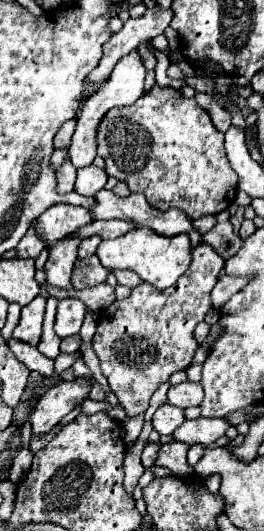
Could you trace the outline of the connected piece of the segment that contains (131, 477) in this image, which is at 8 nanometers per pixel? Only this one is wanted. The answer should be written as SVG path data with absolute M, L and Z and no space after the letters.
M145 422L142 432L135 441L132 449L125 454L124 460L124 486L129 496L133 496L133 490L142 476L145 468L141 464L141 454L145 447L146 441L149 438L150 432L153 430L151 422Z

